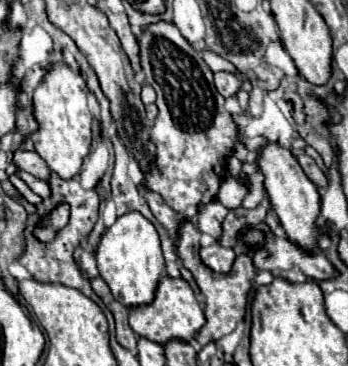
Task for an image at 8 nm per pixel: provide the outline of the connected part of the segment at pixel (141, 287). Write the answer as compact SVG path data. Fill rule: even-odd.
M133 212L117 218L117 222L105 230L95 254L97 254L99 276L107 282L117 302L121 302L127 308L153 302L157 284L163 276L165 260L161 254L159 234L143 214Z

